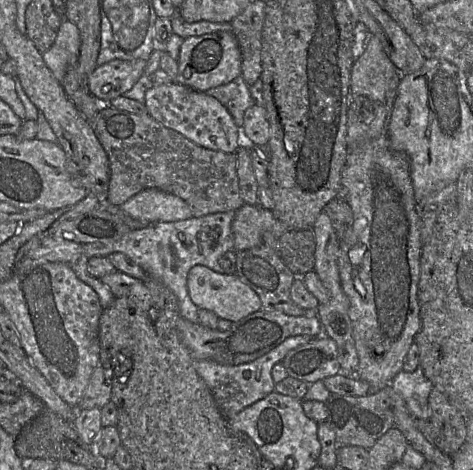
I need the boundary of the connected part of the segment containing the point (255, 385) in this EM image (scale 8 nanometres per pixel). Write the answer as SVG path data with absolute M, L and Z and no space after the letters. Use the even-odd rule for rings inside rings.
M305 335L288 337L276 348L250 363L229 366L219 364L212 360L200 360L195 361L194 367L198 375L204 380L212 392L220 412L229 421L246 407L274 392L276 383L272 378L273 367L281 363L291 350L305 343L309 343L314 339L313 337Z

